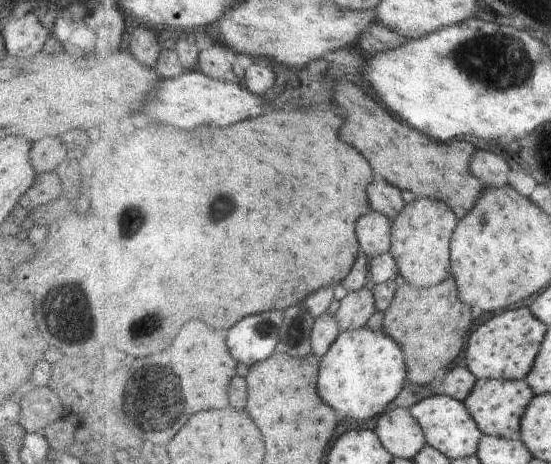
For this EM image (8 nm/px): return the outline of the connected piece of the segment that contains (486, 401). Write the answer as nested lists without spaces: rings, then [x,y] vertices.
[[[527,378],[522,380],[479,379],[465,402],[471,415],[486,435],[520,441],[523,438],[523,418],[531,402],[535,400],[535,396],[535,390]]]

